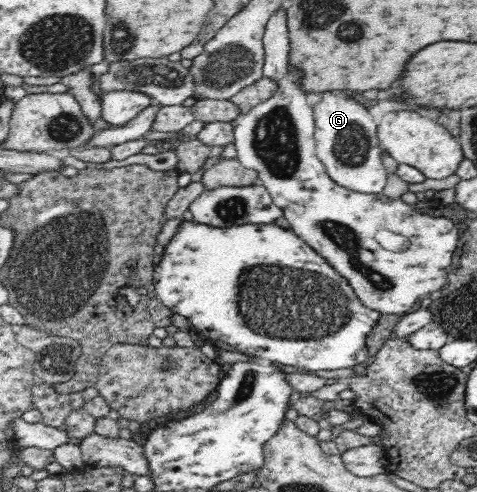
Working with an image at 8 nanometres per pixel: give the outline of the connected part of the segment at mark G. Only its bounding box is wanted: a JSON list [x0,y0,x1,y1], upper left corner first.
[312,92,389,194]

